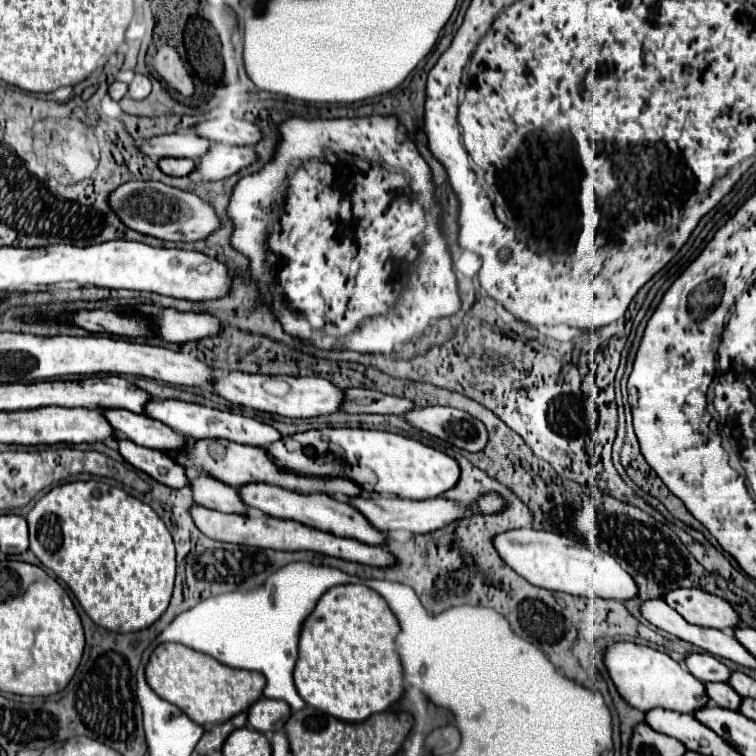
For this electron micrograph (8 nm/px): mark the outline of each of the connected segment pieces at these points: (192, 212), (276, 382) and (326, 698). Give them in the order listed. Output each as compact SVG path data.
M130 181L110 193L110 207L134 231L164 241L204 241L222 227L214 207L194 193L168 187L160 181Z
M230 373L214 381L214 389L220 397L230 403L252 407L256 411L276 413L292 419L308 419L318 415L332 415L342 409L344 391L336 387L332 381L322 377L288 377L288 375L246 375L246 373Z
M338 585L338 587L332 587L330 591L326 591L322 595L322 599L318 601L316 609L312 611L312 615L306 619L304 627L302 627L302 635L300 635L300 655L298 655L298 661L296 661L296 669L294 669L294 683L296 683L296 689L300 693L300 697L320 709L320 711L326 711L328 715L334 715L336 719L342 719L342 721L364 721L368 719L370 715L374 713L382 713L384 709L388 709L392 703L396 703L402 693L404 693L404 671L402 671L402 663L400 663L400 655L398 655L398 649L396 649L396 635L400 633L400 625L398 625L398 619L396 615L392 613L392 609L388 607L388 603L384 601L382 595L378 595L374 589L366 587L366 585Z

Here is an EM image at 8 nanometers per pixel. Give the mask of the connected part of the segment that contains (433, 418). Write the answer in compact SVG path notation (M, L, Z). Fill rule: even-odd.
M424 407L406 413L406 417L414 427L448 441L458 449L478 453L488 445L488 429L466 411L454 407Z

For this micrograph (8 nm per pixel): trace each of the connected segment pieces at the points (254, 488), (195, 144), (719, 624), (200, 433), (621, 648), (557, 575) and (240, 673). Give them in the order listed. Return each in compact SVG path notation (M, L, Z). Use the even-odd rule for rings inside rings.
M250 483L250 487L242 487L240 495L248 507L260 509L264 515L298 521L302 525L332 533L336 537L350 537L350 539L362 541L366 545L378 545L378 547L384 547L386 539L388 539L386 533L372 527L372 523L356 507L352 507L350 503L336 501L336 499L326 497L326 495L294 495L294 491L280 491L280 487L270 487L266 483L262 483L262 485Z
M192 131L152 137L146 145L142 145L142 151L146 151L152 159L164 159L164 157L200 159L202 155L208 153L208 149L210 149L210 141L202 139Z
M678 589L666 595L666 603L674 607L688 623L714 629L734 629L740 623L740 615L720 595L706 593L702 589Z
M154 399L154 403L150 403L150 407L146 407L146 413L148 413L148 417L162 421L170 429L178 431L180 435L192 437L192 439L228 439L228 441L234 441L234 443L268 449L274 441L278 441L282 437L272 425L260 423L260 421L244 417L244 415L234 415L234 413L228 413L228 411L202 407L202 405L196 405L196 403L184 403L184 401L172 401L172 399L166 399L166 401Z
M614 643L608 647L604 661L618 693L626 699L626 703L642 711L660 707L692 715L698 709L704 709L710 701L710 697L706 695L706 685L698 681L688 669L684 669L680 663L676 663L658 649L636 643Z
M518 529L496 535L494 547L498 555L524 579L536 587L550 591L562 591L578 597L602 597L628 601L638 597L638 587L634 579L620 567L620 563L600 547L588 547L564 535L538 531L538 529Z
M162 643L154 649L146 665L146 681L156 695L176 707L182 707L190 719L202 725L226 723L234 715L248 711L250 705L262 697L266 685L266 677L262 673L232 669L214 661L210 655L186 649L186 645L180 643Z

